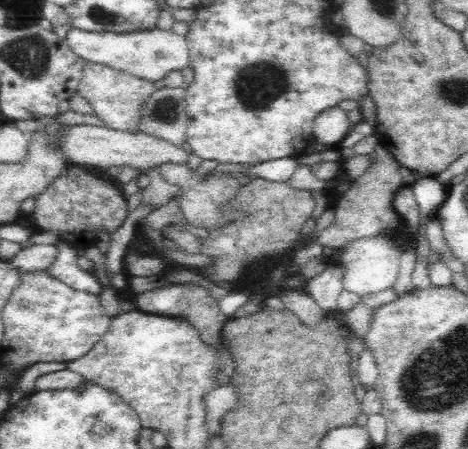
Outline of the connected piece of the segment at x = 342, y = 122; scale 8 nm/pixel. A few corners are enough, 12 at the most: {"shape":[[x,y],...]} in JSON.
{"shape":[[327,108],[315,118],[315,142],[339,147],[353,130],[348,114]]}

